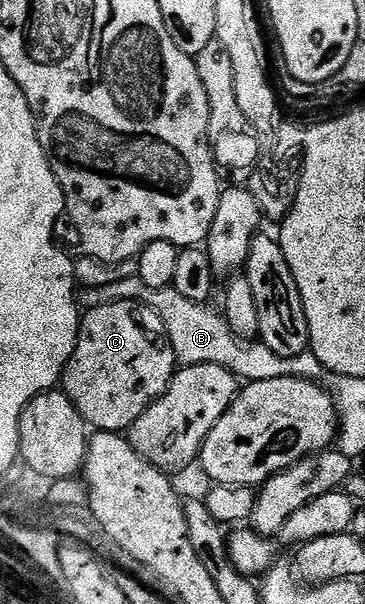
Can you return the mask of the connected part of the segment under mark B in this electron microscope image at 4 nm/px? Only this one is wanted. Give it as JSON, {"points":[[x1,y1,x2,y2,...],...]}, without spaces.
{"points":[[138,277,125,280,117,280,113,284,105,284,100,287,86,287,78,292,77,302,80,308,100,307,103,303,116,303,133,299,153,308,161,317,165,325,165,333,169,345,175,354,175,362,179,367,192,367,202,363,221,365,229,369,240,380,247,383,257,381,269,381,269,377,297,377,298,379,313,379,316,381,324,378,323,366,312,355,310,350,305,350,293,357,281,357,275,355,273,349,269,349,261,341,239,339,231,331,224,316,218,310,210,311,206,302,191,300,182,296,175,286,165,289,149,289]]}

